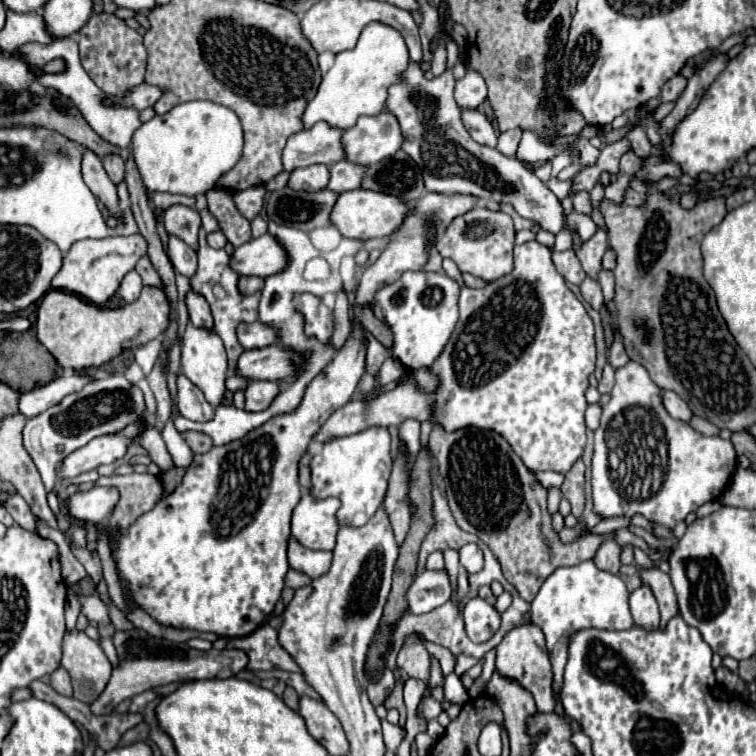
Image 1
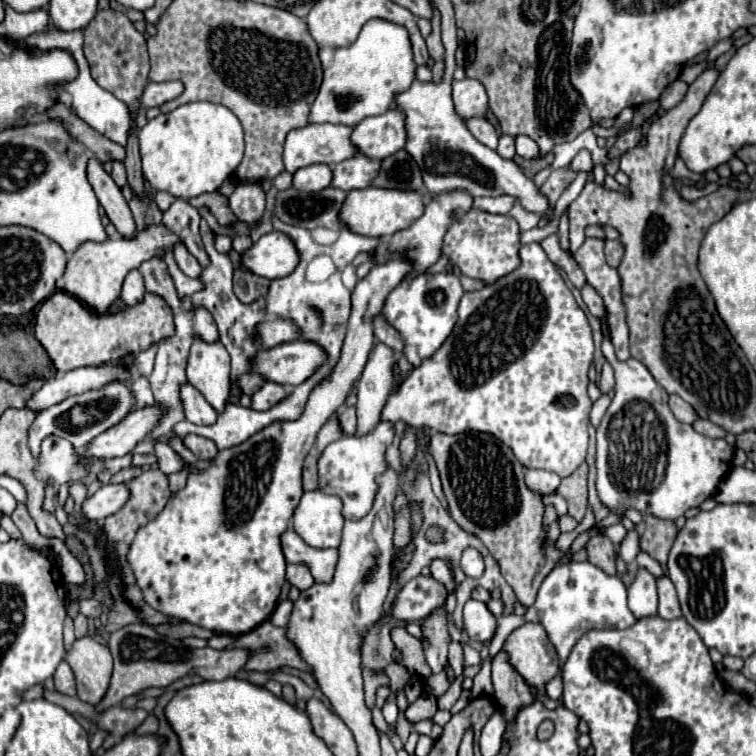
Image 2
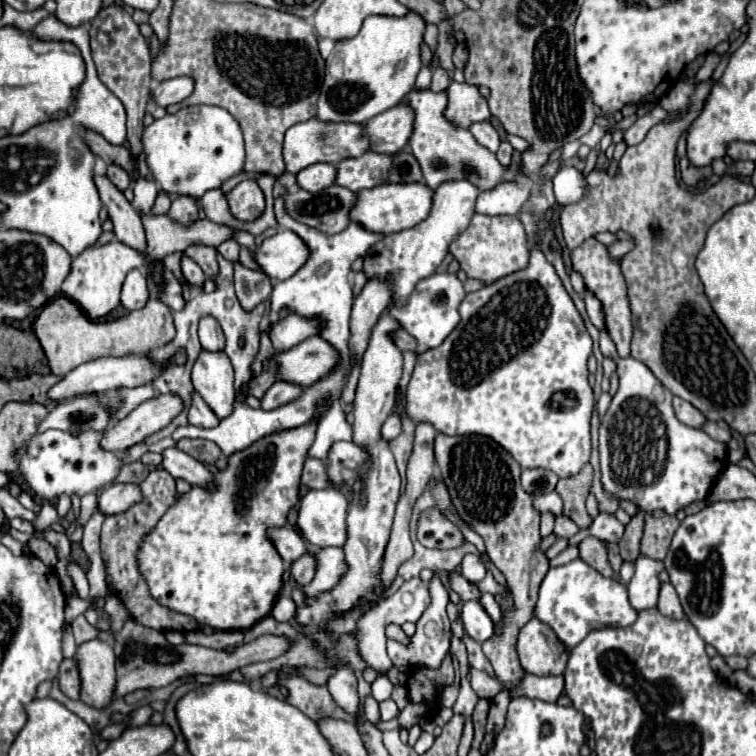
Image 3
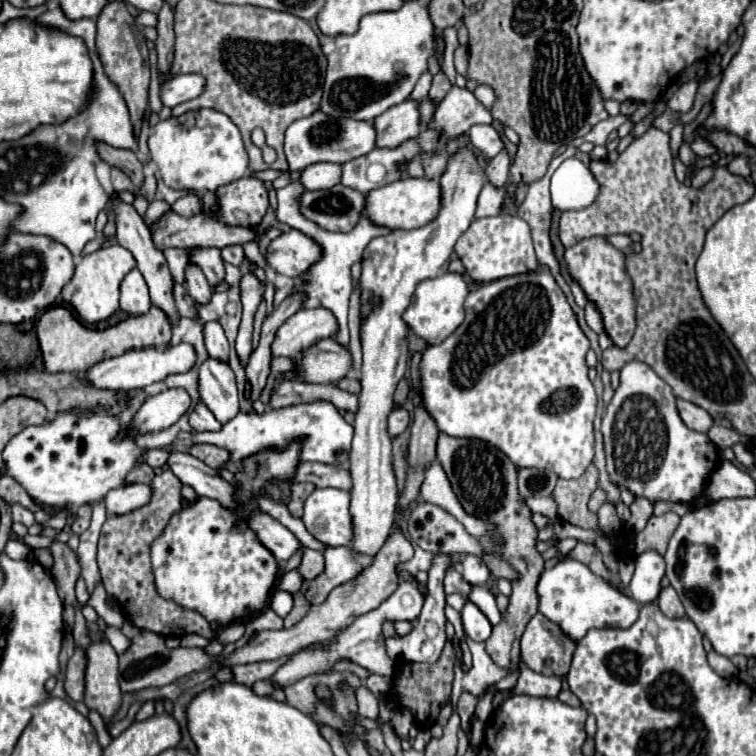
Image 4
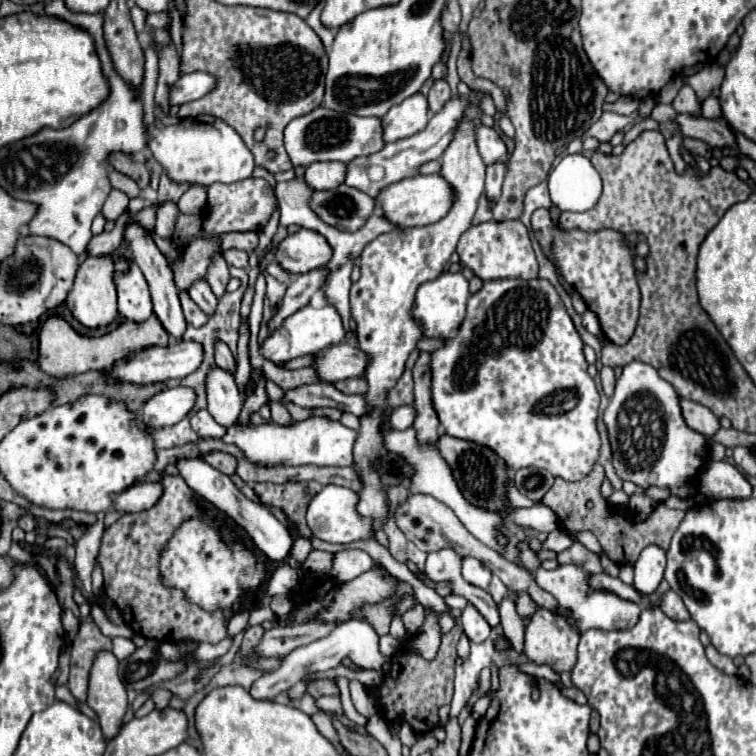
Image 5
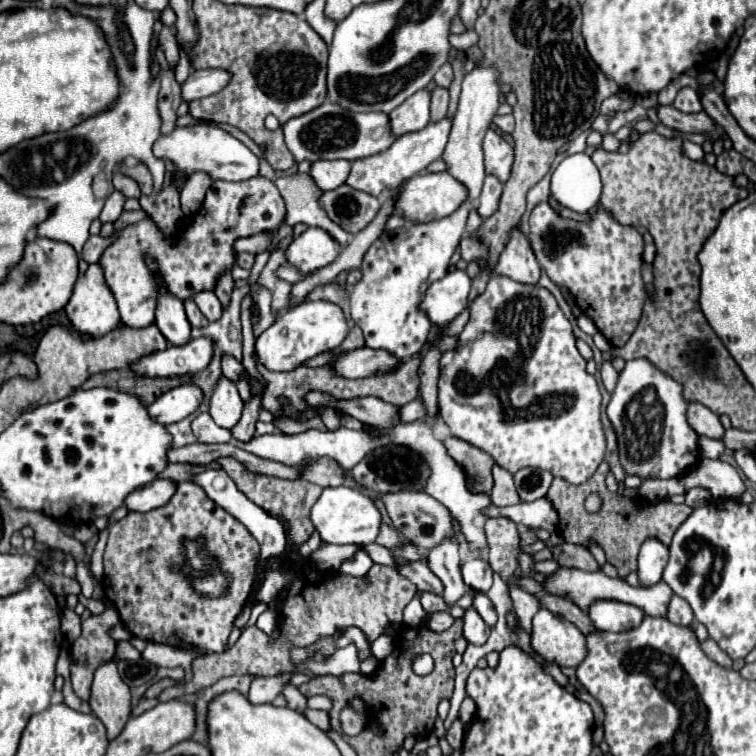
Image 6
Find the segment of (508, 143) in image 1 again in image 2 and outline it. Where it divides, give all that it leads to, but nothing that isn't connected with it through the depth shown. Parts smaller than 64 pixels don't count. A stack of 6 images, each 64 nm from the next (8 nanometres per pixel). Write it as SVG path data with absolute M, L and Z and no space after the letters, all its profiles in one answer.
M500 136L500 144L496 148L496 152L502 156L502 158L512 158L516 152L514 152L514 138L512 136Z

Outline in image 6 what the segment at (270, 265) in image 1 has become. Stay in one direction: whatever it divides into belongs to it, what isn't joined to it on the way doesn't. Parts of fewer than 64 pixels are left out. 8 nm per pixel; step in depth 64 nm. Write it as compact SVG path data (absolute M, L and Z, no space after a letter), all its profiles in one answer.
M308 228L286 248L286 258L302 274L324 268L336 260L342 246L322 228Z

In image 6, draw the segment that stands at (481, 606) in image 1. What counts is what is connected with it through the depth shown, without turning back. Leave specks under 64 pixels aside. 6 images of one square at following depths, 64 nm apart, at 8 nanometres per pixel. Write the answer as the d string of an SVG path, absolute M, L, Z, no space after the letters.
M468 608L464 614L464 638L470 644L484 644L490 636L490 628L480 618L480 614L474 608Z

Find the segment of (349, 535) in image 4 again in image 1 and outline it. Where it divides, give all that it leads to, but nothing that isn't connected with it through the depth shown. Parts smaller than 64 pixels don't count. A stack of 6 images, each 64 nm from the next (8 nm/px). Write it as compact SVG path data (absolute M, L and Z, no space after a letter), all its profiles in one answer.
M306 492L292 514L292 536L310 550L334 550L340 528L336 518L338 508L340 500L316 500L310 492Z

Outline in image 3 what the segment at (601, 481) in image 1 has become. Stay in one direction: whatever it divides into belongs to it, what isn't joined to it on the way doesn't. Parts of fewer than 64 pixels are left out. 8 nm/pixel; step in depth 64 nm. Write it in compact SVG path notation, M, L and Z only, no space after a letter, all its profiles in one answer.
M606 330L600 332L600 350L618 364L620 386L614 394L606 414L600 424L600 462L602 462L602 484L618 500L632 500L638 508L652 512L656 508L666 510L666 514L676 514L694 500L704 500L726 464L726 446L712 440L706 432L688 428L682 424L672 408L672 392L652 374L652 370L634 358L620 358Z

